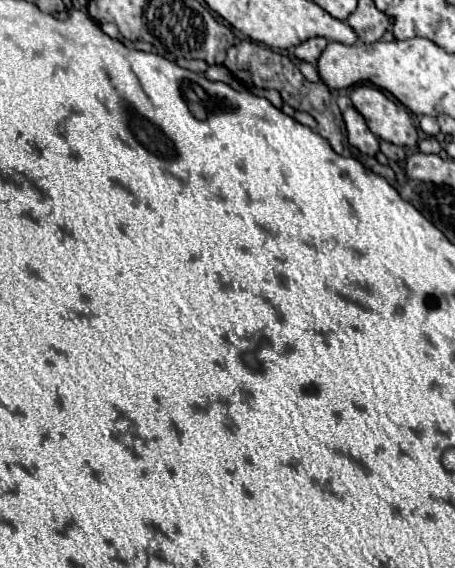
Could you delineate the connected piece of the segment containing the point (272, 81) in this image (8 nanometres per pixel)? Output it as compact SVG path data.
M242 40L238 42L238 46L232 46L228 50L228 58L224 62L224 66L242 82L242 84L250 84L250 86L256 86L256 88L276 88L280 94L282 94L282 100L286 104L290 104L292 108L300 110L300 112L308 112L310 116L316 118L318 122L318 134L322 134L322 138L326 138L330 142L330 146L342 154L342 156L352 156L352 152L348 148L344 148L344 136L340 132L340 128L336 126L334 122L334 116L332 112L326 108L324 100L322 100L322 94L324 94L324 86L322 82L320 84L312 84L308 82L302 72L298 70L298 66L284 54L278 54L278 52L272 52L270 48L264 48L264 44L260 42L252 42L252 40Z

